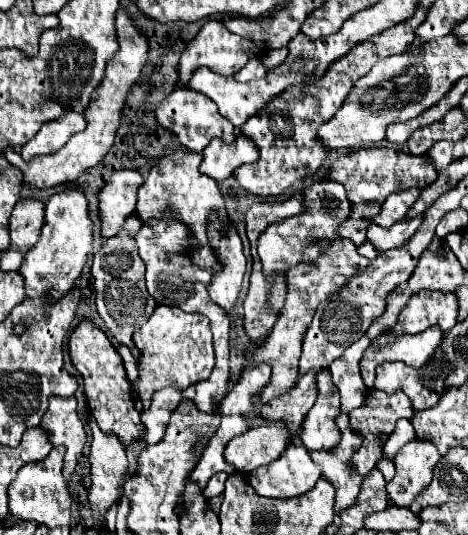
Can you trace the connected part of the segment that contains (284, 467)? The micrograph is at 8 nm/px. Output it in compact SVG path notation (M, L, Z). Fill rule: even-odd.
M290 443L274 463L260 467L248 481L260 497L292 499L310 491L320 477L320 469L310 459L308 449L302 443Z

